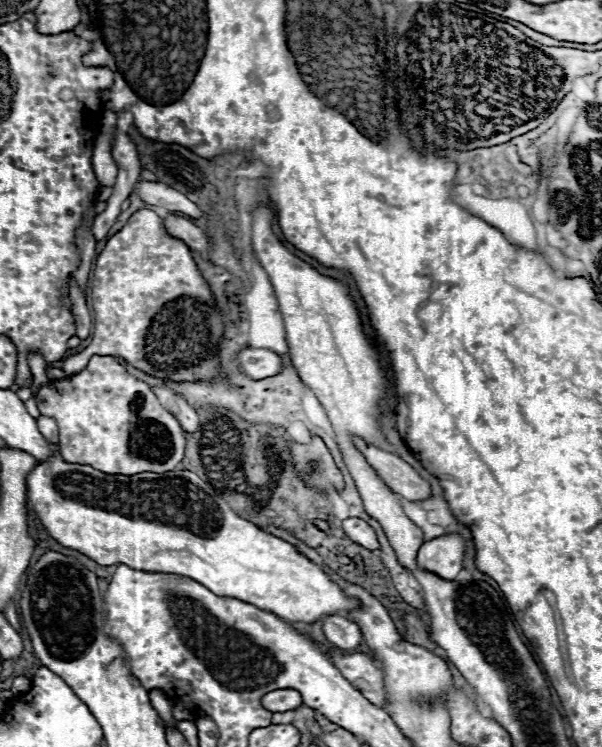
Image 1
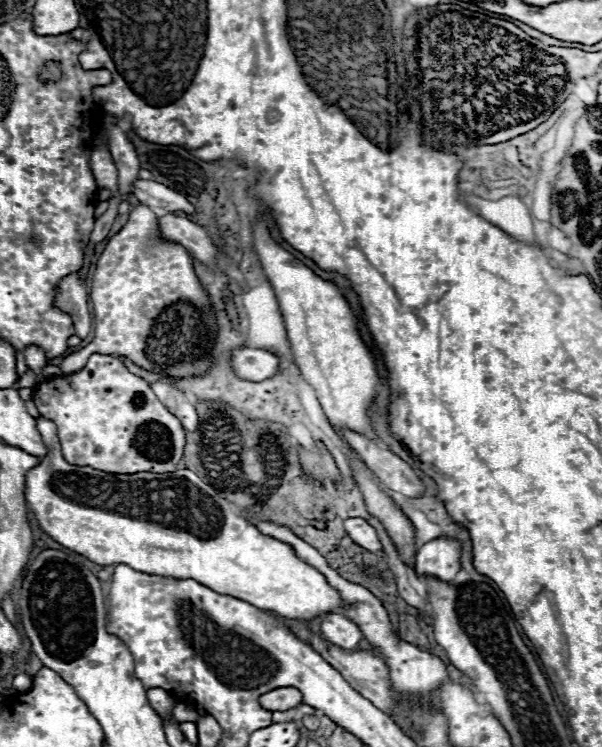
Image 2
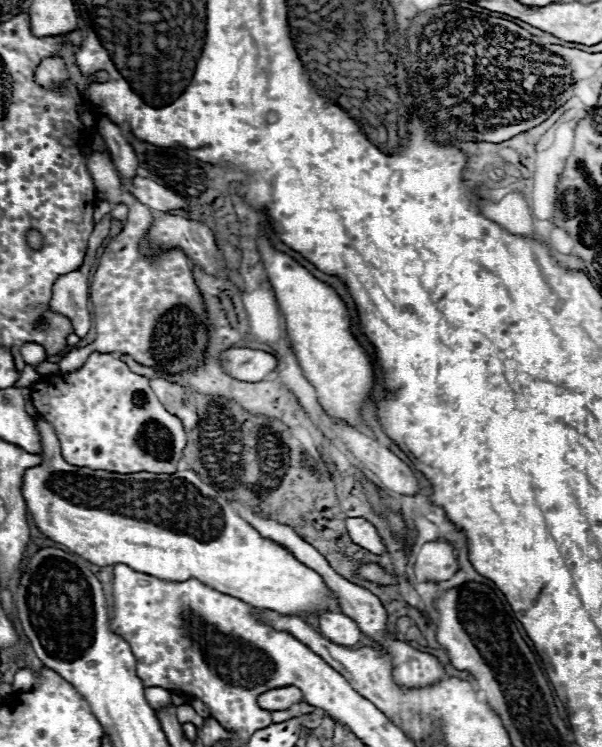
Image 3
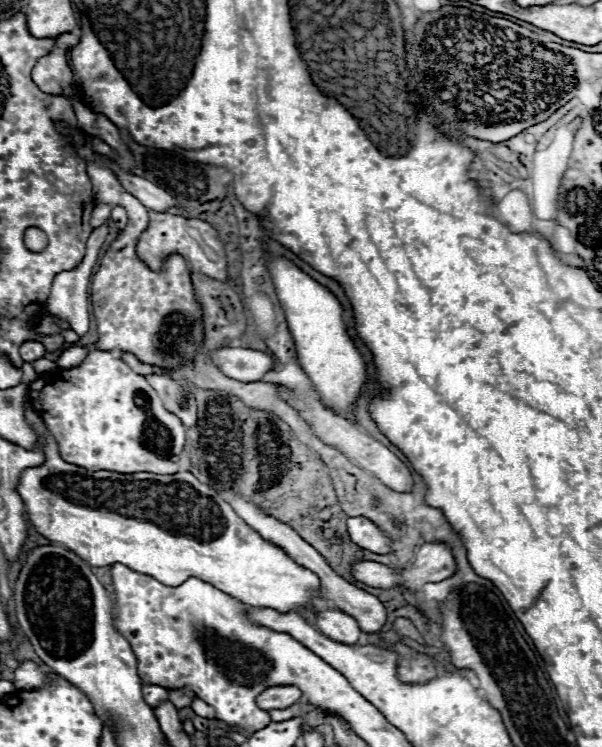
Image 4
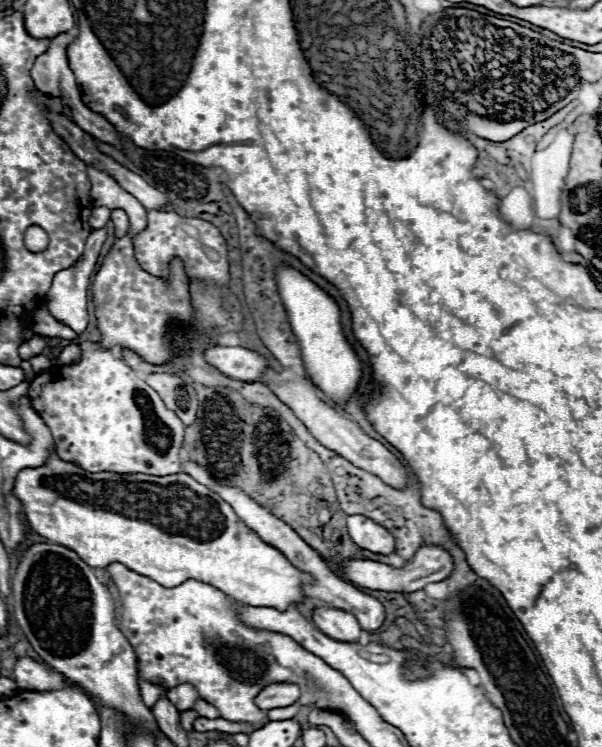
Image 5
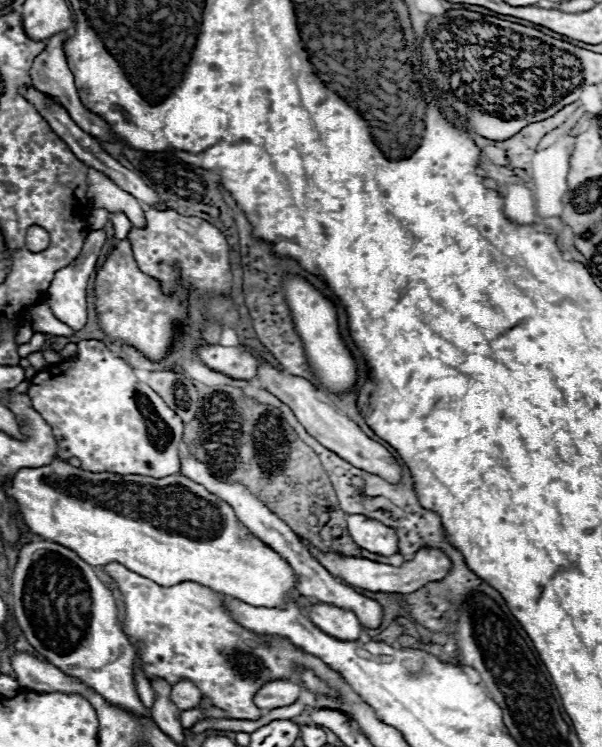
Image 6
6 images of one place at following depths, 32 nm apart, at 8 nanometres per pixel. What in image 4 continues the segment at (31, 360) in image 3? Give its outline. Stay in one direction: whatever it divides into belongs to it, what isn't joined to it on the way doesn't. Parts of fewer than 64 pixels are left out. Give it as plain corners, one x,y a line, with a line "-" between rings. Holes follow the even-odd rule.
24,342
20,346
20,356
24,358
24,362
34,362
44,358
44,344
42,342

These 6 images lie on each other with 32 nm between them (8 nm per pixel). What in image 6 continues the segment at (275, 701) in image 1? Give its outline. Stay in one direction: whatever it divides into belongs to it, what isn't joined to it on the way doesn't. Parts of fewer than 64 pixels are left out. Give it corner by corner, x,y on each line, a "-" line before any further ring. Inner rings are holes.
272,680
256,692
254,704
262,710
272,710
272,708
282,708
282,706
294,704
298,700
298,696
300,696
298,684
286,682
286,680

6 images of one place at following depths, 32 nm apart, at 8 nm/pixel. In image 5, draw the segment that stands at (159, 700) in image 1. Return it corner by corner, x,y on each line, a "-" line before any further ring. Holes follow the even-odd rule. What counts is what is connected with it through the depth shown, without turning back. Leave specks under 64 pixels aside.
140,680
140,694
142,694
144,704
150,708
158,702
158,696
164,696
164,692
156,684
150,684
146,680

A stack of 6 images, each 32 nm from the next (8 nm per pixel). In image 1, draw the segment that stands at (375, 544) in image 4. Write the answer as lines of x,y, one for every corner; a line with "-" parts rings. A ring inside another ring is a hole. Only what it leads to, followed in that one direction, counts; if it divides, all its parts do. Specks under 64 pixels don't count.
346,518
342,520
342,528
346,532
346,536
350,540
354,540
356,544
368,548
368,550
378,550
380,544
378,544
378,538
376,538
376,532
360,518

